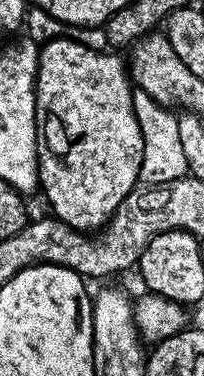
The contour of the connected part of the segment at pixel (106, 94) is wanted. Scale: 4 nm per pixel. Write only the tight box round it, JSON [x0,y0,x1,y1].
[35,36,144,232]

